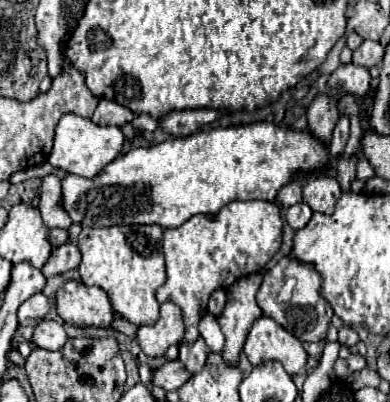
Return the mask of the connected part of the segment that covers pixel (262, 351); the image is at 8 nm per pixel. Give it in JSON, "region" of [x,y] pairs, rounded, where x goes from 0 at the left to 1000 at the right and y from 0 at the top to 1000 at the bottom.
{"region":[[[669,786],[649,801],[623,876],[649,910],[685,896],[710,896],[746,935],[782,925],[787,876],[777,871],[772,846],[690,786]]]}

